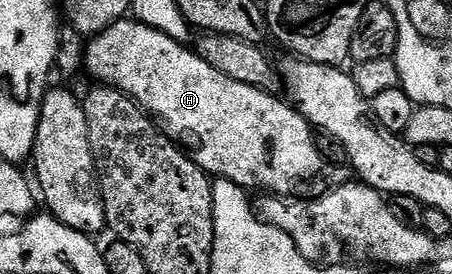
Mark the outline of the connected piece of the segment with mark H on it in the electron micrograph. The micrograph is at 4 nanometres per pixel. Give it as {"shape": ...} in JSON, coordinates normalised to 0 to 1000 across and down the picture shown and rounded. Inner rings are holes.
{"shape":[[[277,69],[263,77],[261,84],[252,84],[246,91],[235,113],[226,113],[223,120],[215,120],[210,135],[201,139],[192,153],[190,175],[186,182],[186,234],[184,248],[190,255],[190,266],[197,266],[199,277],[206,281],[206,299],[226,307],[226,310],[246,310],[250,325],[259,325],[261,332],[270,332],[281,354],[290,354],[294,369],[303,369],[310,387],[319,394],[321,412],[334,420],[345,453],[354,460],[356,471],[363,474],[367,496],[374,500],[376,511],[389,518],[392,529],[398,533],[400,544],[407,547],[409,558],[416,562],[418,573],[425,577],[429,595],[438,595],[438,609],[447,609],[447,624],[460,635],[462,646],[471,653],[485,653],[491,661],[507,661],[509,668],[518,668],[520,675],[529,675],[533,690],[542,697],[560,697],[558,690],[584,690],[575,697],[591,697],[595,708],[602,712],[646,712],[657,701],[655,690],[662,682],[670,661],[681,661],[688,646],[699,646],[708,631],[708,613],[719,613],[721,591],[715,573],[710,573],[708,555],[704,551],[704,536],[695,522],[695,507],[690,504],[690,489],[695,482],[688,456],[681,453],[681,438],[675,434],[662,412],[655,394],[650,394],[635,365],[617,369],[622,358],[613,350],[613,343],[595,339],[591,325],[573,325],[571,318],[553,318],[544,303],[527,303],[518,288],[509,288],[500,274],[491,274],[491,259],[473,259],[473,245],[465,245],[465,230],[456,230],[456,215],[447,215],[434,197],[431,175],[418,172],[414,161],[387,150],[385,142],[376,142],[376,128],[367,128],[358,113],[350,113],[341,99],[332,99],[330,91],[321,91],[316,77],[308,69]]]}

